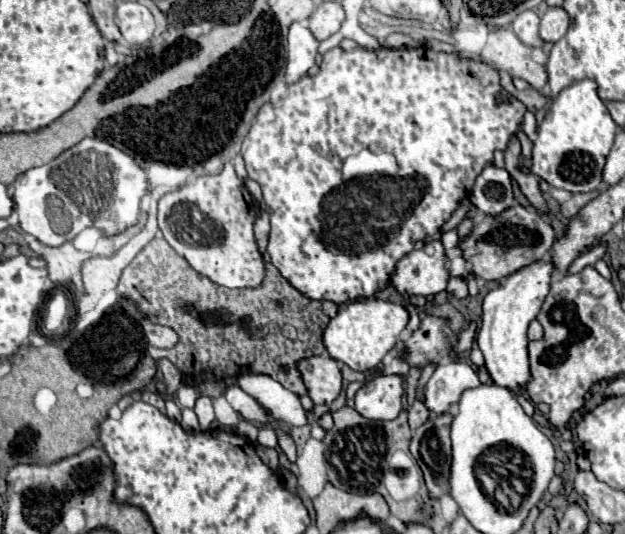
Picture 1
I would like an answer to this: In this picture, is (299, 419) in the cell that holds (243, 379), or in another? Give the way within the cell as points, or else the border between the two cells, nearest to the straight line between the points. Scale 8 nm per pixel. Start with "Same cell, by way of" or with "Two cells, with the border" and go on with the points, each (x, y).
Same cell, by way of (271, 393)

